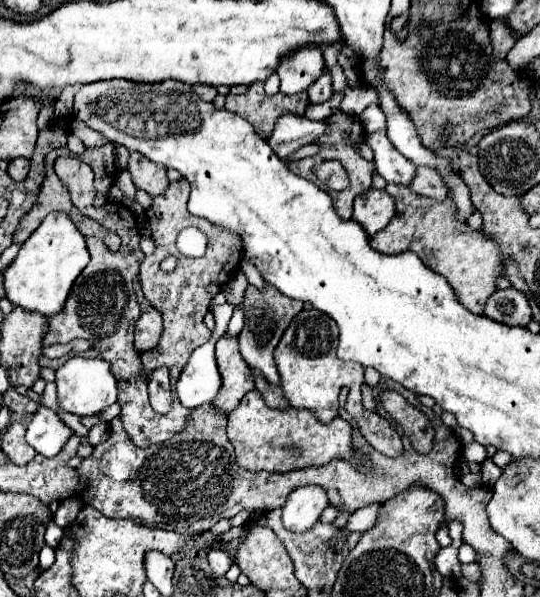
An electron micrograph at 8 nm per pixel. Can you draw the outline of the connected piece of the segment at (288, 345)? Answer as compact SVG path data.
M303 309L289 323L289 329L283 333L275 349L275 363L281 375L281 389L287 403L295 409L311 411L321 423L327 423L337 417L337 405L339 405L337 395L341 387L351 387L353 383L363 385L363 367L355 361L342 361L335 355L337 339L339 339L339 331L335 321L331 321L331 317L319 313L317 309L309 309L309 311Z

